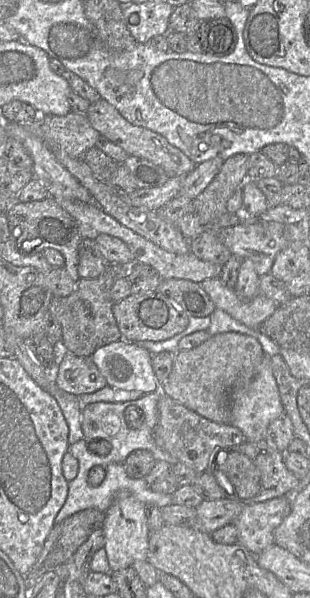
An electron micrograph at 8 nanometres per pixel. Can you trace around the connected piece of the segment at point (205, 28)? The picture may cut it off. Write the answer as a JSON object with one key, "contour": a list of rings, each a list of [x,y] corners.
{"contour":[[[228,18],[201,20],[196,29],[203,48],[209,55],[223,57],[230,54],[237,43],[237,33]]]}

